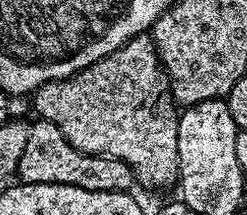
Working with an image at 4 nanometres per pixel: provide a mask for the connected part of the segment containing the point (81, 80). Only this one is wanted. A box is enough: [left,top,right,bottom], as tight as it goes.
[31,36,180,189]

